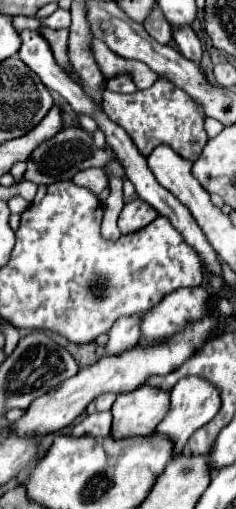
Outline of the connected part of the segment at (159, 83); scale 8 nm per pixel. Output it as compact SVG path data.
M157 79L147 91L121 94L106 89L102 95L102 107L111 121L129 133L139 153L145 157L149 157L155 147L169 145L187 161L195 161L209 139L203 127L205 113L201 105L193 101L183 89L177 89L171 81L165 79Z

